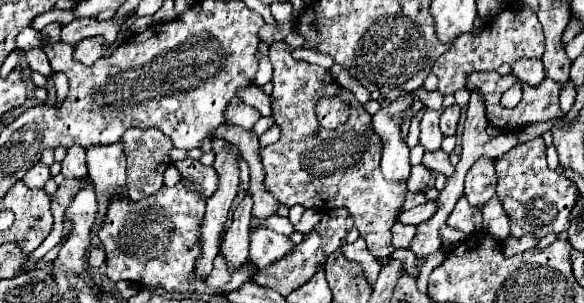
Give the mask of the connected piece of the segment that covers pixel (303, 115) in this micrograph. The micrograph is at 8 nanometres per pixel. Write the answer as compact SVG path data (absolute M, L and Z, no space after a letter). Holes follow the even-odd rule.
M272 42L268 56L274 66L274 90L270 98L272 116L280 128L280 140L260 148L260 158L266 170L266 190L288 208L294 204L316 210L348 208L370 254L376 258L390 256L394 250L390 228L402 210L406 184L388 182L380 174L380 136L372 130L372 116L352 92L334 82L326 68L294 60L284 42ZM332 94L344 98L352 114L348 122L336 130L324 130L320 122L316 122L316 102Z

